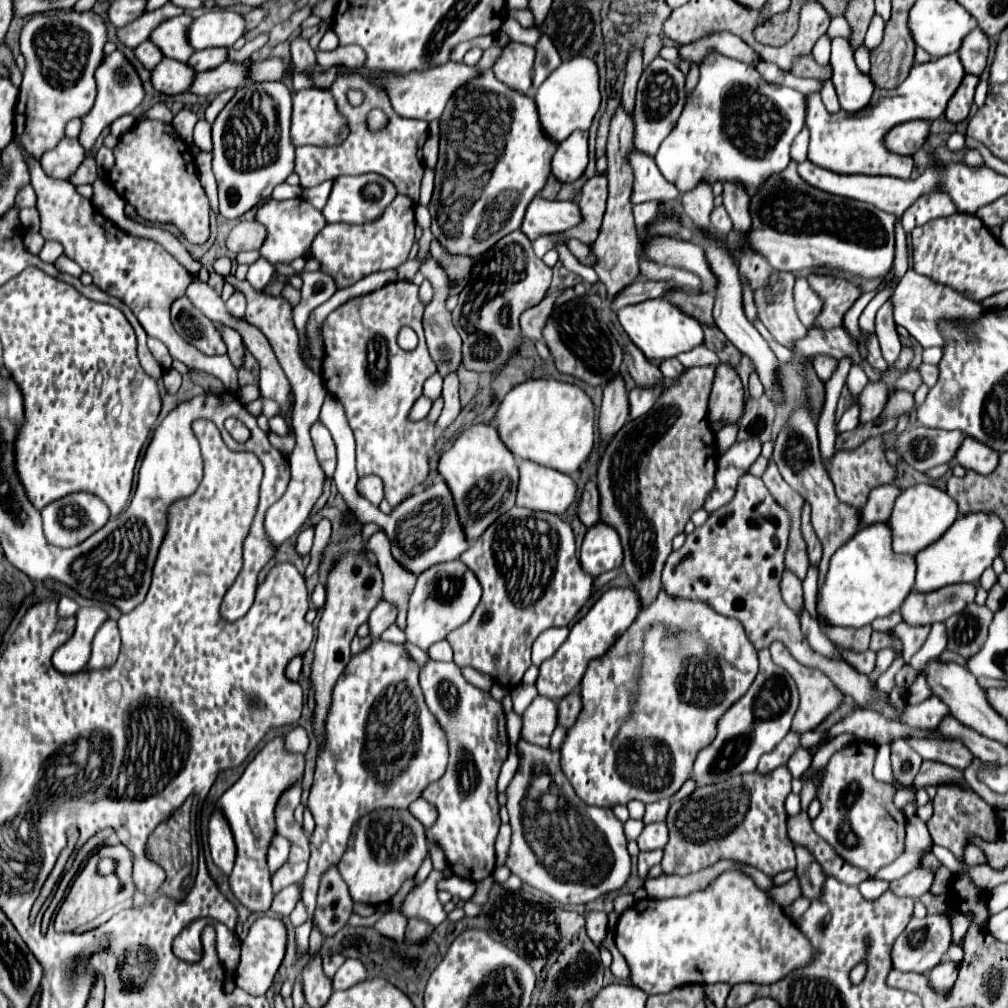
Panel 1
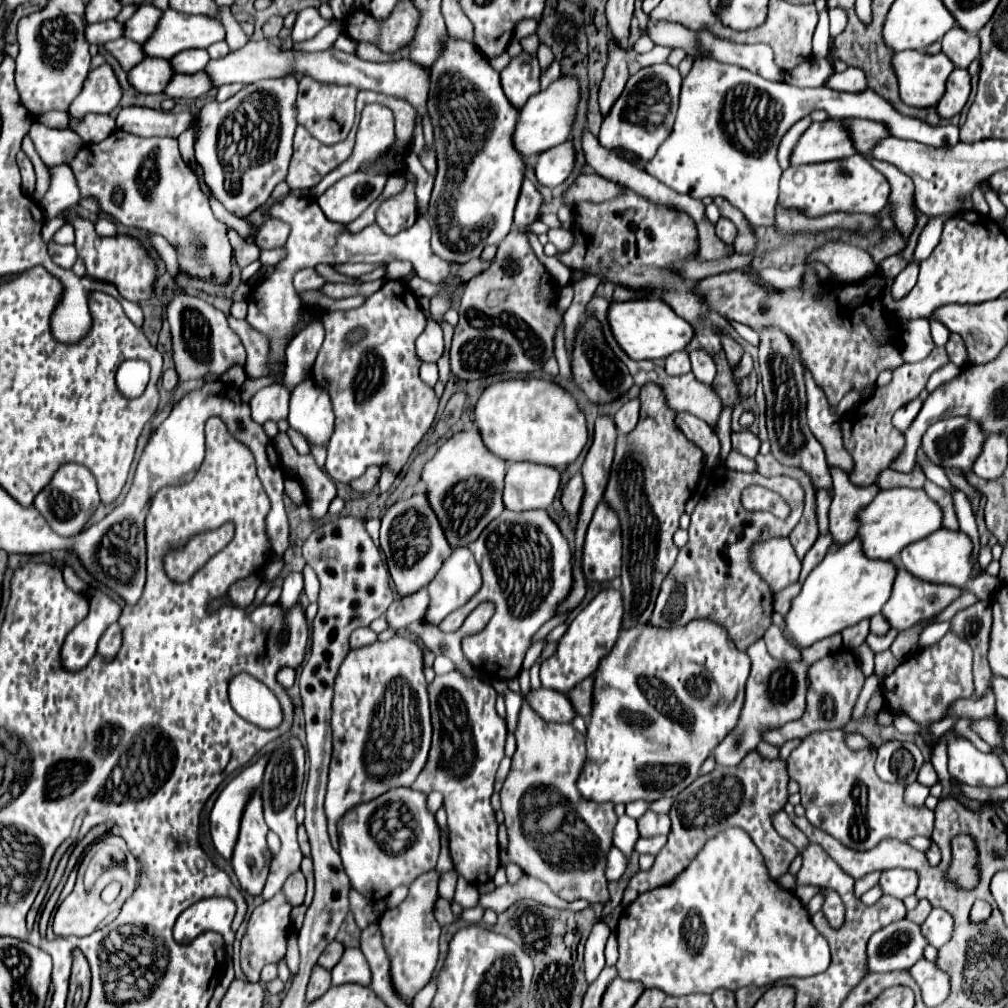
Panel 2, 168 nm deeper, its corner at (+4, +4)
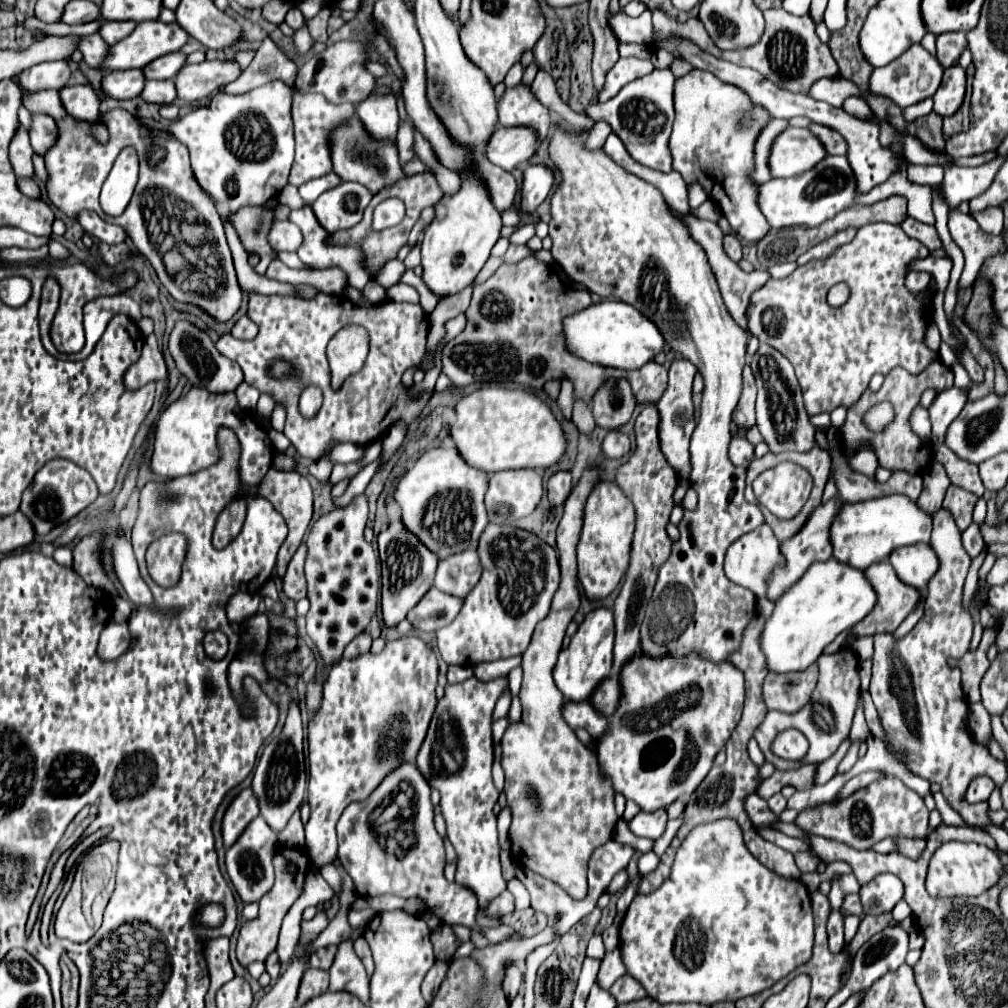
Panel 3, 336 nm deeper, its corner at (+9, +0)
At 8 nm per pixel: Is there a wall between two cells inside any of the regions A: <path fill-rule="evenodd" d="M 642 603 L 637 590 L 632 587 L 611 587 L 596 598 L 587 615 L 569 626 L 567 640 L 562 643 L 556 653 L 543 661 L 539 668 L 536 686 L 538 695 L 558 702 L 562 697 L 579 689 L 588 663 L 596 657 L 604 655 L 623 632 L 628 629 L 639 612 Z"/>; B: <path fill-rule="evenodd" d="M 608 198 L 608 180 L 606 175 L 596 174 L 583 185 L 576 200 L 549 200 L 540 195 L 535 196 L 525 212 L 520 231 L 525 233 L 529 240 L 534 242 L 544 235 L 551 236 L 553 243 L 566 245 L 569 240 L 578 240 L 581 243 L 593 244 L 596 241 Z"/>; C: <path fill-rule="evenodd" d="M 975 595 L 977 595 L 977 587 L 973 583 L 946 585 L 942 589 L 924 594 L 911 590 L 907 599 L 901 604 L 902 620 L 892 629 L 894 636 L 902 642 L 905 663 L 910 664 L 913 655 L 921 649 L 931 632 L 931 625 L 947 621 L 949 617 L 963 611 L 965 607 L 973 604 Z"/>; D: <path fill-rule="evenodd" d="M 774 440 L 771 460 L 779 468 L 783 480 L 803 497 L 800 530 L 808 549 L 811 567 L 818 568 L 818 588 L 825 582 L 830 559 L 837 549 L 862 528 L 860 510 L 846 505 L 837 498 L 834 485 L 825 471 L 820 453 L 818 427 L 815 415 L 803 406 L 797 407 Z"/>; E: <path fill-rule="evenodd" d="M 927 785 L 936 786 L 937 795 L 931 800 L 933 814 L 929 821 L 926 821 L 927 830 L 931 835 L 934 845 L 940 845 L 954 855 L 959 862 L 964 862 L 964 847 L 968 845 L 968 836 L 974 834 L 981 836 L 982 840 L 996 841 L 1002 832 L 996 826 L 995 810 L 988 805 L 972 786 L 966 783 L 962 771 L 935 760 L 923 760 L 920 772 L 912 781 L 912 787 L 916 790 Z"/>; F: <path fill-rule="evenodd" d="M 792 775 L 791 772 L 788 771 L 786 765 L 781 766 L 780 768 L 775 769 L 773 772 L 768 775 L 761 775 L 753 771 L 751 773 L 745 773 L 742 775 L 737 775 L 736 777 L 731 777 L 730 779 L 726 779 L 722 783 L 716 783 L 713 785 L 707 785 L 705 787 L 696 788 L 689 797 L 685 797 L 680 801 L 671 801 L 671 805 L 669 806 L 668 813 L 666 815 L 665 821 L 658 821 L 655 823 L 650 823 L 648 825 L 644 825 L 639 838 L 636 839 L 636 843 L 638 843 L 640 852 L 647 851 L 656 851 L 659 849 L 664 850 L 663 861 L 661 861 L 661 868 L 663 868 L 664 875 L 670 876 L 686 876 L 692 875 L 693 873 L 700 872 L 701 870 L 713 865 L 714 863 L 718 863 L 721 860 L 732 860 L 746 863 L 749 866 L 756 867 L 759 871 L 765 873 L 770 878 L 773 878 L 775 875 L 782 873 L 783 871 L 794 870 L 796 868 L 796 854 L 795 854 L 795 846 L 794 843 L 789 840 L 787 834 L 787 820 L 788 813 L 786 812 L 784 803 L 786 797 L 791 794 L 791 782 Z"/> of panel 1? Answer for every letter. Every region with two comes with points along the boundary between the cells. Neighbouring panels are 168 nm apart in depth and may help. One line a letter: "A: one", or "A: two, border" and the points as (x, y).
A: one
B: two, border (576, 200), (581, 221), (551, 236)
C: two, border (902, 620), (904, 619), (913, 625), (926, 624), (929, 626)
D: two, border (804, 502), (810, 508), (812, 529), (821, 546), (821, 557), (818, 567)
E: two, border (966, 783), (942, 781), (936, 786)
F: two, border (665, 821), (667, 841), (664, 849)

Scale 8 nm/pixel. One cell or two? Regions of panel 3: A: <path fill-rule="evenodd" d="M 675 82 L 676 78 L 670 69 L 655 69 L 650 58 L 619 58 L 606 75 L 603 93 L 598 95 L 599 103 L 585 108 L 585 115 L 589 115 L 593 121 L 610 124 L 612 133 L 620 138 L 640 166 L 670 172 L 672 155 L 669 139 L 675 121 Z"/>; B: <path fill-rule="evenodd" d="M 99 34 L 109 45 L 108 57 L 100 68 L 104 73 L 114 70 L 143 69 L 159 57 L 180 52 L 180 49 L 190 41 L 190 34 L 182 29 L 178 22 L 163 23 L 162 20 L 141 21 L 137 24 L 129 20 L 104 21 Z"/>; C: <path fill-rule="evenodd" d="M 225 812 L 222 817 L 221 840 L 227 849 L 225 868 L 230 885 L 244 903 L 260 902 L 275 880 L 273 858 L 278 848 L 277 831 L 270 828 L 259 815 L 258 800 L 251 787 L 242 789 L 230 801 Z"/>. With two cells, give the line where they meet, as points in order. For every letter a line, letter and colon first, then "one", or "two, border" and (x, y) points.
A: two, border (654, 69), (638, 78), (634, 78), (616, 94), (607, 100), (599, 102)
B: two, border (137, 24), (124, 38), (109, 46)
C: two, border (258, 815), (243, 829), (229, 849)

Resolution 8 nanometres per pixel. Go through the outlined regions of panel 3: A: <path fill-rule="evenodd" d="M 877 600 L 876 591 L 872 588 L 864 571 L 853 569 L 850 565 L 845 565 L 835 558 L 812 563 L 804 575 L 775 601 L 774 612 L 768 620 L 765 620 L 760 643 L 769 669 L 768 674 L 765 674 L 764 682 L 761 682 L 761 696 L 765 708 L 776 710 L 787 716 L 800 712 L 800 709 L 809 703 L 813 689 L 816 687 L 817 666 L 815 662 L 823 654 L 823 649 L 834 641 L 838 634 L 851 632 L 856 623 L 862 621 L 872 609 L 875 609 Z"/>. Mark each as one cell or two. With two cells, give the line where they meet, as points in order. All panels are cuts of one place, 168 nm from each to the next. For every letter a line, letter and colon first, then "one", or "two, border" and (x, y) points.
A: two, border (814, 664), (801, 670), (788, 672), (769, 670)

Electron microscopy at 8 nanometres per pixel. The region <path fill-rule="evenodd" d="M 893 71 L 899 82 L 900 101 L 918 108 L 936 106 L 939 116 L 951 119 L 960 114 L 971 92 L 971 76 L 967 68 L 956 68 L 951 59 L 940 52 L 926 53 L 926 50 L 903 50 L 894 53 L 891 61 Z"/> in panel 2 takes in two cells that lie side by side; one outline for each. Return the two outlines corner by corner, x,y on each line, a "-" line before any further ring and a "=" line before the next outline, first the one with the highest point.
903,50
900,53
894,53
891,65
899,82
900,101
918,108
938,105
941,97
945,94
949,74
956,69
954,63
945,53
930,54
926,53
926,50
=
956,68
949,74
945,94
936,106
940,117
951,119
962,112
971,92
971,78
967,68

